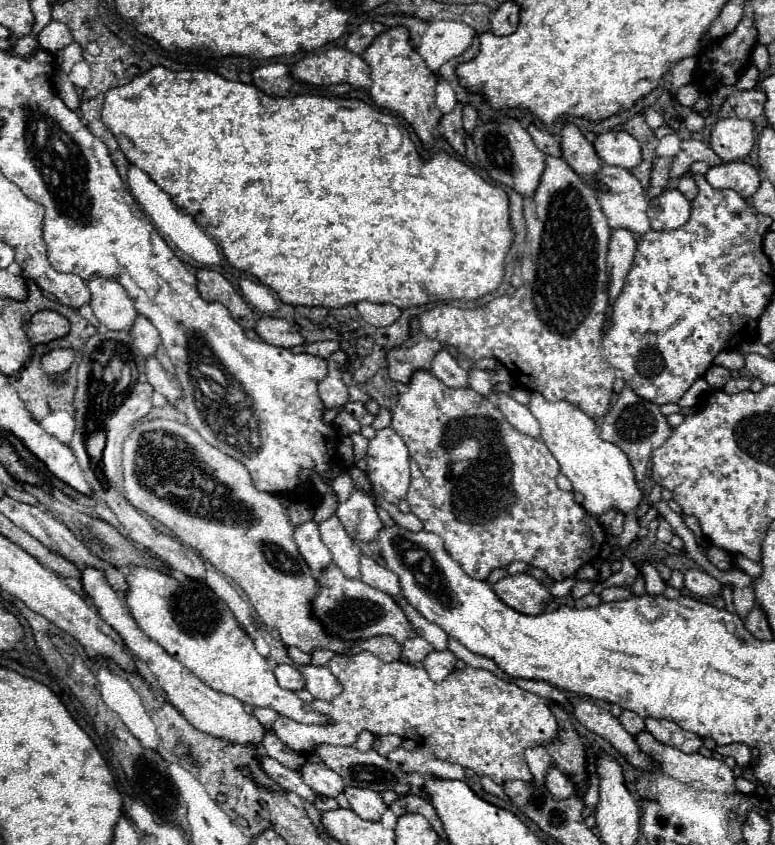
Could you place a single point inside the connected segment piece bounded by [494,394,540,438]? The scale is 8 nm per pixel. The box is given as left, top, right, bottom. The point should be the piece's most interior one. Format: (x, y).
(519, 416)

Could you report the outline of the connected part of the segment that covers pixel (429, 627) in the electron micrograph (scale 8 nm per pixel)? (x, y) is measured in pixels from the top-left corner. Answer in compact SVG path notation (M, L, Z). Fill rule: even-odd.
M396 598L396 602L400 602L400 606L404 606L404 612L406 612L408 620L412 622L412 628L418 636L426 638L434 646L434 650L446 650L448 634L440 626L428 622L424 616L420 616L416 610L412 610L412 606L408 606L408 602L404 602L404 598Z

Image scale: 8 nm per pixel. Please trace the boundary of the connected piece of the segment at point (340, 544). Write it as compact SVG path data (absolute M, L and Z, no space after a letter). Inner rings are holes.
M330 516L320 524L322 542L332 552L332 562L344 572L346 578L360 578L360 558L362 550L356 540L348 536L344 526L336 516Z

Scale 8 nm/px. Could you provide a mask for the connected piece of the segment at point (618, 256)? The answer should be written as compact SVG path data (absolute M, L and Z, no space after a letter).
M612 230L610 236L610 250L608 250L608 274L610 274L610 288L608 288L608 296L610 296L610 306L616 302L616 298L622 292L624 280L632 268L634 262L634 254L636 254L636 240L632 236L632 232L628 230Z

